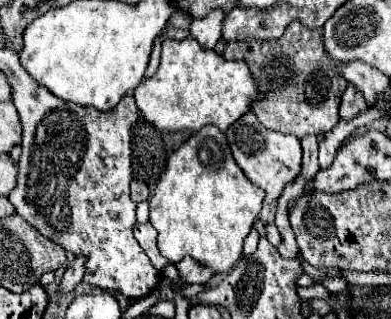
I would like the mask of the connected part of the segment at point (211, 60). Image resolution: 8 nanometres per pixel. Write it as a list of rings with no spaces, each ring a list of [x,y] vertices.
[[[166,38],[162,42],[162,56],[156,74],[146,78],[134,90],[134,100],[142,116],[162,132],[198,132],[208,124],[224,132],[250,110],[250,104],[258,100],[258,90],[254,88],[250,70],[242,60],[228,62],[214,50],[202,50],[194,38]]]

